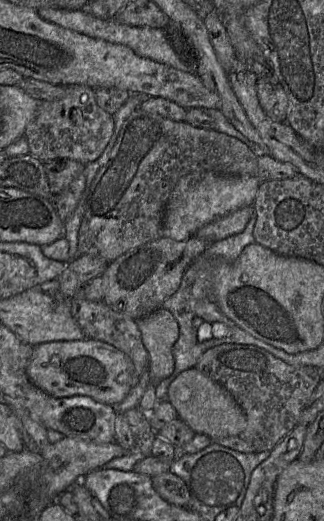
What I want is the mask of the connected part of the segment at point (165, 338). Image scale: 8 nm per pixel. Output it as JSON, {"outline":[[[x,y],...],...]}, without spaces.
{"outline":[[[163,307],[136,320],[136,323],[149,354],[150,376],[139,409],[149,414],[157,405],[156,385],[174,371],[173,346],[179,337],[179,325],[171,312]]]}

